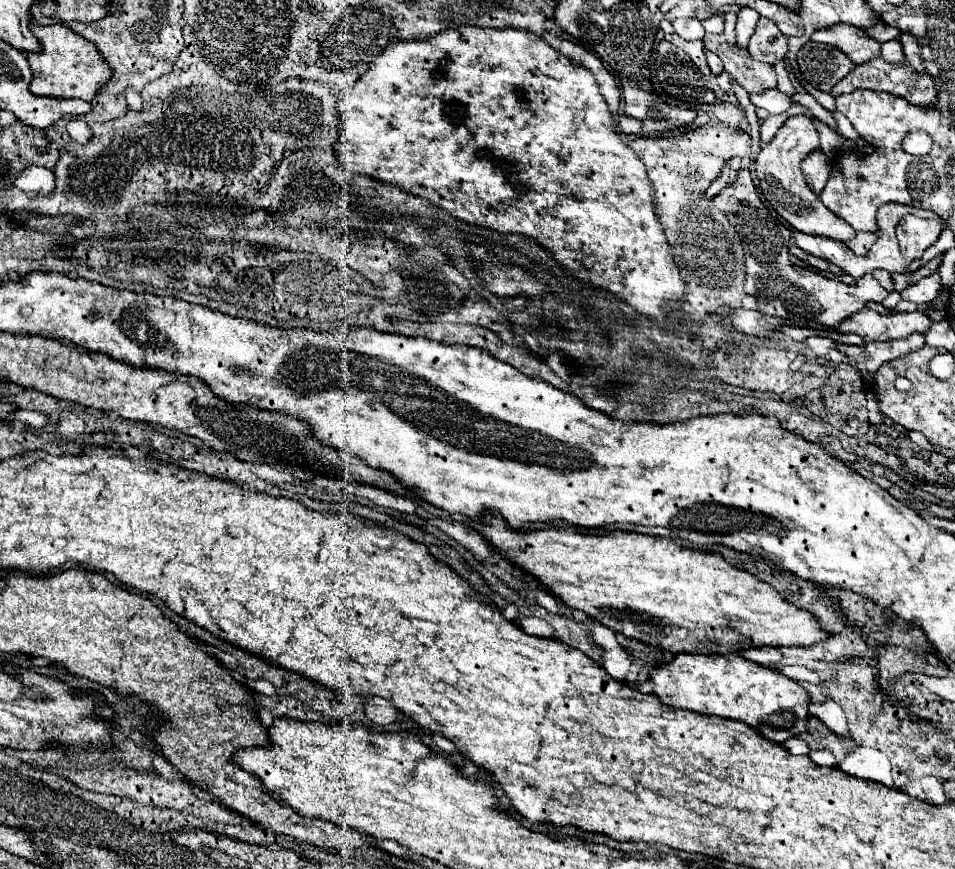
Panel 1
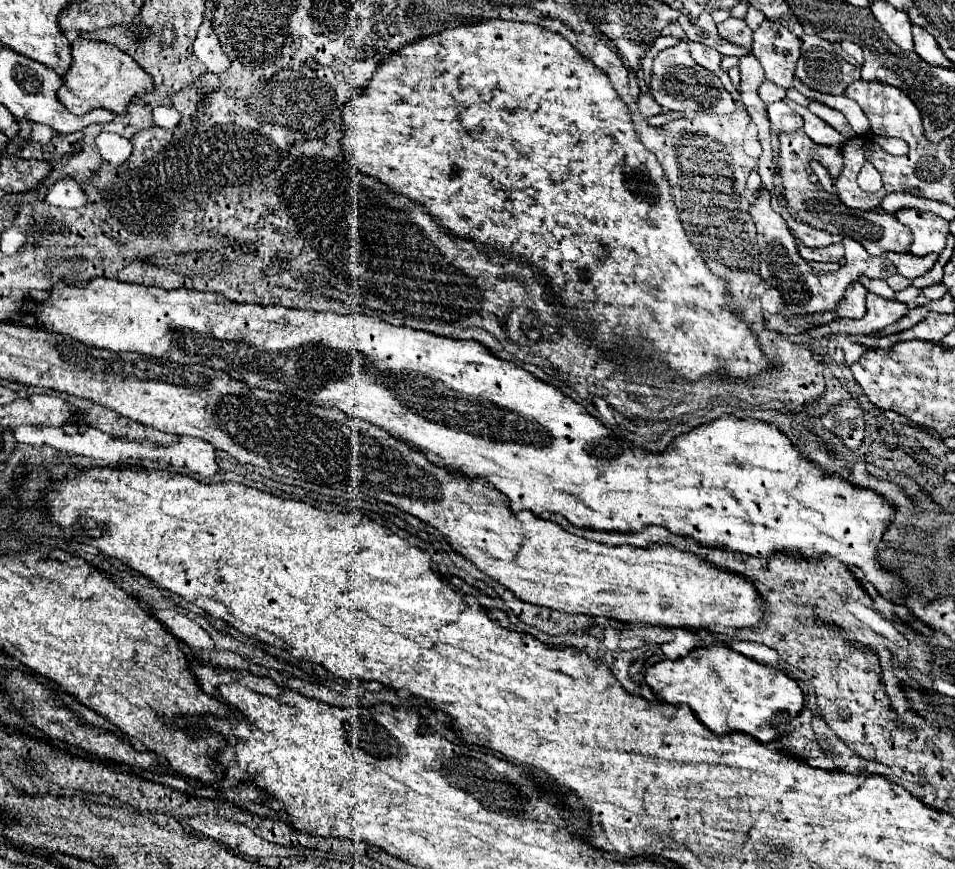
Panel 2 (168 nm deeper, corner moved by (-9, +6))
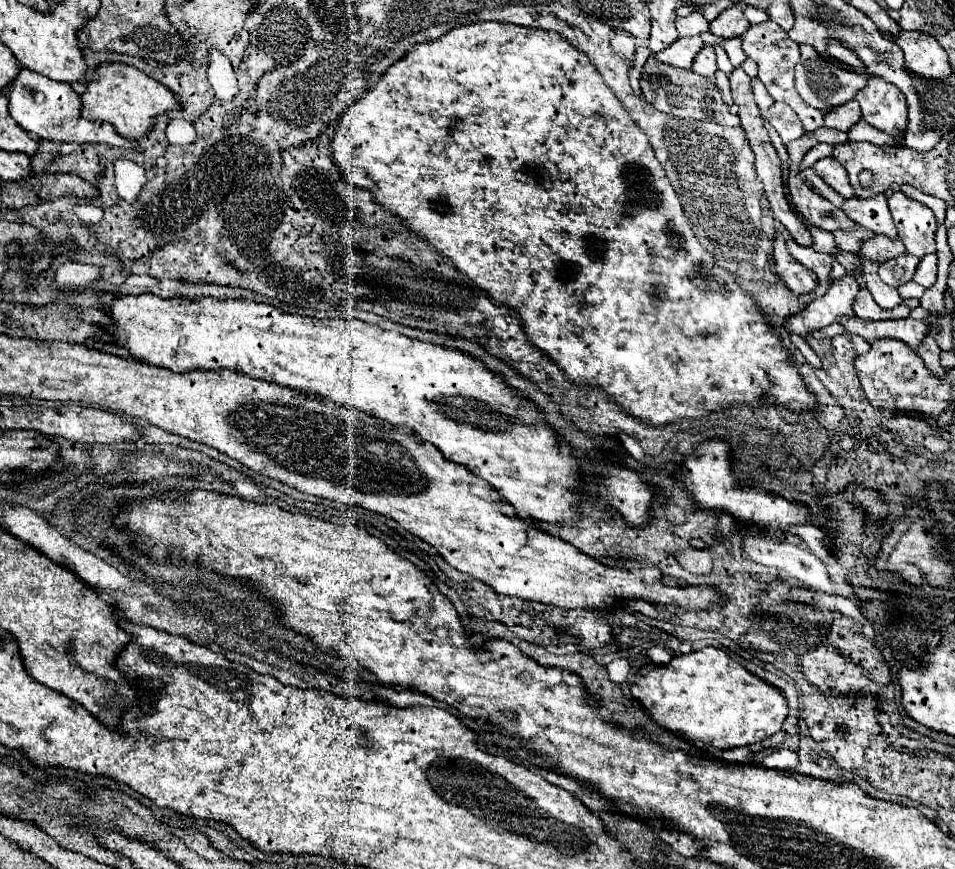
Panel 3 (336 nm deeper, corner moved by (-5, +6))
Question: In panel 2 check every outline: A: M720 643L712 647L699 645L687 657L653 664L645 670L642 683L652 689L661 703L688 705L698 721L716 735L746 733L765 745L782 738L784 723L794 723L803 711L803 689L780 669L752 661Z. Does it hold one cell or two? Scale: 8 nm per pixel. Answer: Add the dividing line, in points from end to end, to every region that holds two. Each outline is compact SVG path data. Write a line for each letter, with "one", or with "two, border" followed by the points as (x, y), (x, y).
A: one

